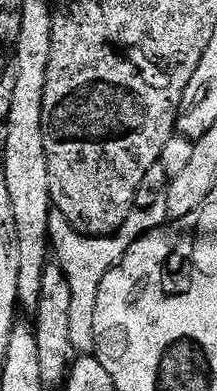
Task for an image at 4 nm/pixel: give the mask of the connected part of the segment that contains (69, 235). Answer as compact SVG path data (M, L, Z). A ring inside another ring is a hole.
M163 200L149 209L133 209L120 230L109 237L90 237L75 229L69 221L52 220L48 228L50 245L54 250L55 260L70 285L70 343L73 350L95 350L94 311L98 307L98 287L102 287L102 279L128 254L139 237L161 228L168 220L166 203Z

